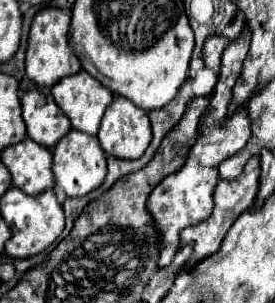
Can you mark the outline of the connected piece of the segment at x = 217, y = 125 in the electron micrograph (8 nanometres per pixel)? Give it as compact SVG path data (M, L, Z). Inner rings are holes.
M248 25L244 27L242 35L238 39L234 39L222 53L222 69L218 75L218 83L214 87L214 101L210 99L202 119L200 119L200 129L198 129L198 139L196 143L190 147L188 159L182 165L182 169L178 169L176 173L168 175L164 181L160 181L156 185L156 189L150 193L148 197L148 211L152 213L154 221L160 225L162 231L162 249L160 249L160 267L170 265L170 261L174 259L176 251L180 249L180 231L188 225L196 225L200 221L204 221L204 217L208 217L212 213L214 201L212 201L212 191L214 185L218 181L218 165L232 157L234 153L238 153L248 141L250 141L250 117L248 117L248 109L246 105L242 105L242 109L238 109L232 117L226 115L226 107L232 99L232 87L240 75L242 69L242 61L248 53Z

